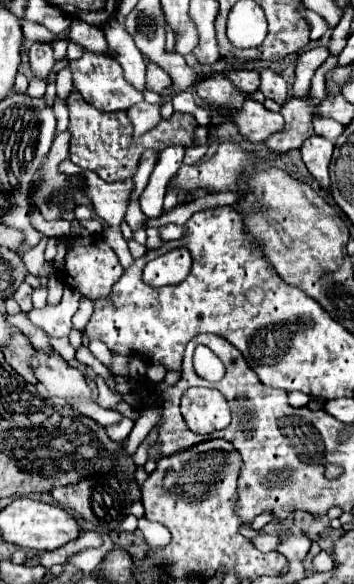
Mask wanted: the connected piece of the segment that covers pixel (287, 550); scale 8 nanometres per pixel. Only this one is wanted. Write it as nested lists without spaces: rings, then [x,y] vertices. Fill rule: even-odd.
[[[288,533],[280,535],[282,541],[278,545],[278,551],[288,559],[288,561],[304,561],[308,551],[310,551],[310,537],[308,535],[300,535],[300,537],[292,537]]]

